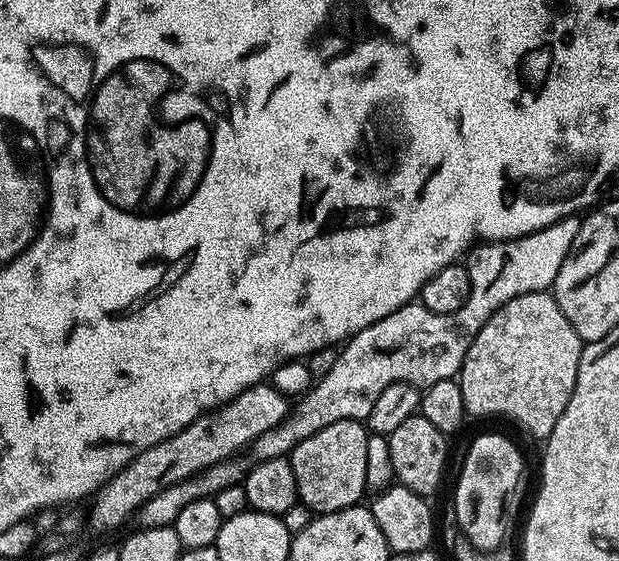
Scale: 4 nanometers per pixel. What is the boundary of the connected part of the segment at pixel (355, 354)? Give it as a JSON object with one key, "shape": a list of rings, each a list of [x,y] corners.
{"shape":[[[577,217],[562,218],[543,230],[532,232],[528,236],[510,238],[506,242],[478,244],[469,251],[468,269],[472,280],[472,292],[468,304],[460,312],[437,314],[421,304],[401,306],[396,312],[384,316],[376,324],[364,328],[353,335],[338,350],[336,364],[328,376],[317,379],[307,394],[297,399],[298,406],[289,411],[282,422],[274,428],[268,428],[248,447],[248,453],[254,459],[235,456],[225,458],[183,482],[172,484],[152,500],[143,502],[136,511],[136,520],[141,529],[173,527],[176,516],[188,508],[192,500],[213,498],[224,492],[224,488],[243,485],[247,474],[256,463],[273,458],[285,458],[301,442],[308,440],[320,428],[336,424],[340,420],[364,420],[372,412],[372,404],[388,384],[407,382],[410,386],[425,388],[440,380],[454,378],[462,369],[462,361],[480,328],[508,300],[525,294],[541,294],[553,287],[560,272],[560,264],[568,256],[576,240],[580,222]]]}

